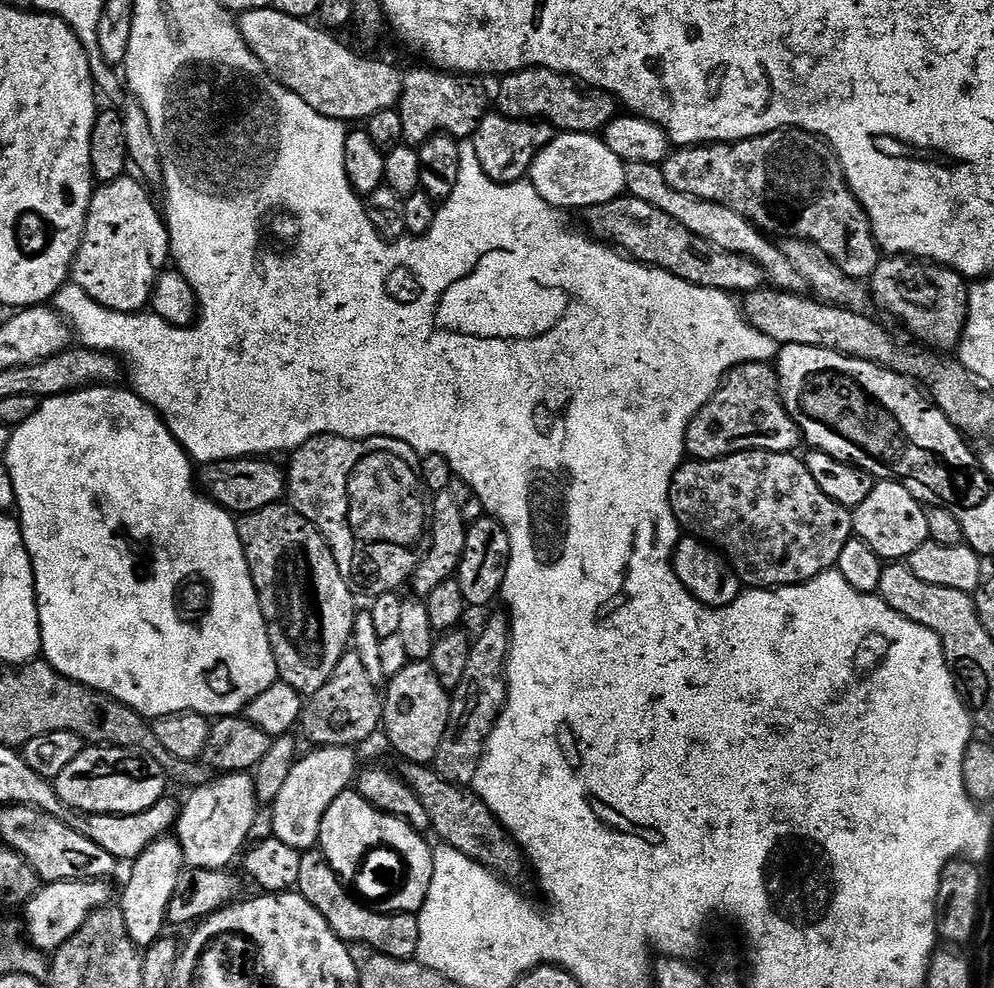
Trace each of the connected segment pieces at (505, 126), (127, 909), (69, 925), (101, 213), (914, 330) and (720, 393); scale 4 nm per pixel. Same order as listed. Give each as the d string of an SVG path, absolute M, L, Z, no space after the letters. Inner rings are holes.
M487 114L471 136L470 143L474 146L474 154L478 154L486 178L499 184L517 184L531 173L534 158L550 146L556 135L556 129L544 120L514 120L509 116Z
M179 839L155 840L139 858L131 861L130 868L132 873L128 876L124 893L121 896L119 893L118 907L122 918L126 918L126 930L130 930L130 938L140 949L146 950L165 935L168 907L186 876L184 851Z
M57 880L48 882L41 887L40 891L34 894L34 898L28 901L26 905L26 913L28 912L28 928L26 924L26 936L32 947L45 954L54 954L63 944L72 939L79 932L81 926L91 918L93 912L97 912L99 908L109 907L114 900L114 892L112 896L111 883L102 880Z
M125 174L121 180L97 187L93 191L84 236L80 240L80 248L76 252L76 260L70 273L75 284L86 290L86 294L94 302L98 302L103 308L109 308L112 312L129 314L143 313L149 307L156 279L167 265L164 263L169 263L170 260L168 225L165 217L157 201L156 204L152 201L152 196L148 193L151 191L139 179L136 180L131 180L131 175Z
M885 255L878 262L874 274L870 278L870 300L873 300L888 316L893 316L910 335L921 340L921 345L940 354L952 354L960 347L960 339L966 330L968 317L968 293L970 284L965 277L959 276L953 268L939 264L909 258L907 256Z
M739 364L724 378L720 389L712 395L710 402L688 424L684 435L684 451L692 460L719 460L721 456L733 456L739 452L791 452L801 447L800 427L790 418L780 397L780 383L775 367L767 364Z

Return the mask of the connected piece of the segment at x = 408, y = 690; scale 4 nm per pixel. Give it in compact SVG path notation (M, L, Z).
M409 662L397 676L391 677L386 684L386 695L383 697L384 718L382 721L383 735L388 735L392 748L410 764L431 765L438 754L438 746L442 746L442 738L450 722L452 697L450 692L443 688L428 662Z

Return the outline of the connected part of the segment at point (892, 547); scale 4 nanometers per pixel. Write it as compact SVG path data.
M882 480L873 483L870 490L870 498L862 502L854 510L852 526L855 535L865 540L885 562L904 562L918 546L922 546L928 540L926 530L926 508L920 501L895 480Z

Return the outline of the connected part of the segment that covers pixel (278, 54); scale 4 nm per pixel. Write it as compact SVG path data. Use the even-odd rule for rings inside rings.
M277 8L266 10L250 10L238 16L238 27L246 46L262 62L264 71L273 76L280 85L302 98L306 106L314 106L318 114L331 120L360 120L367 122L378 110L396 108L403 92L404 76L392 64L383 64L380 60L363 60L359 51L351 52L344 44L335 40L331 31L325 30L315 23L298 18L290 18L290 14L282 14Z

